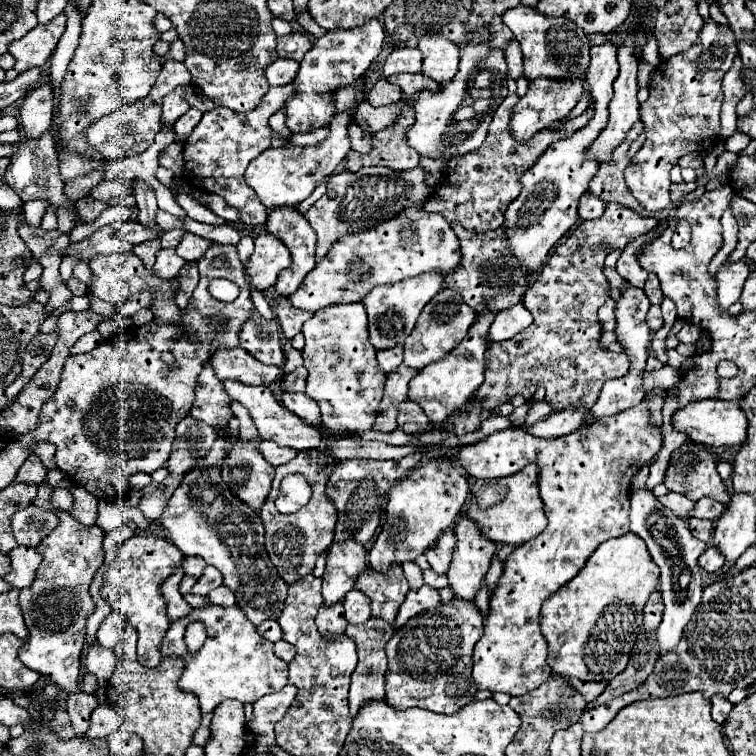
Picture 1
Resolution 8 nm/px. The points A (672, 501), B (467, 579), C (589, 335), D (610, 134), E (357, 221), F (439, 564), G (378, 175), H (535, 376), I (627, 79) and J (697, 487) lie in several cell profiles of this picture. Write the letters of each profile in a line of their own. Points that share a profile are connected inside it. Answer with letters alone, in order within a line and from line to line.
A
B
C H
D I
E G
F
J

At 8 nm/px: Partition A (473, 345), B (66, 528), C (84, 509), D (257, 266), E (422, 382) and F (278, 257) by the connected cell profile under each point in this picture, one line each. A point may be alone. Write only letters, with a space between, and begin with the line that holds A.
A E
B
C
D F

